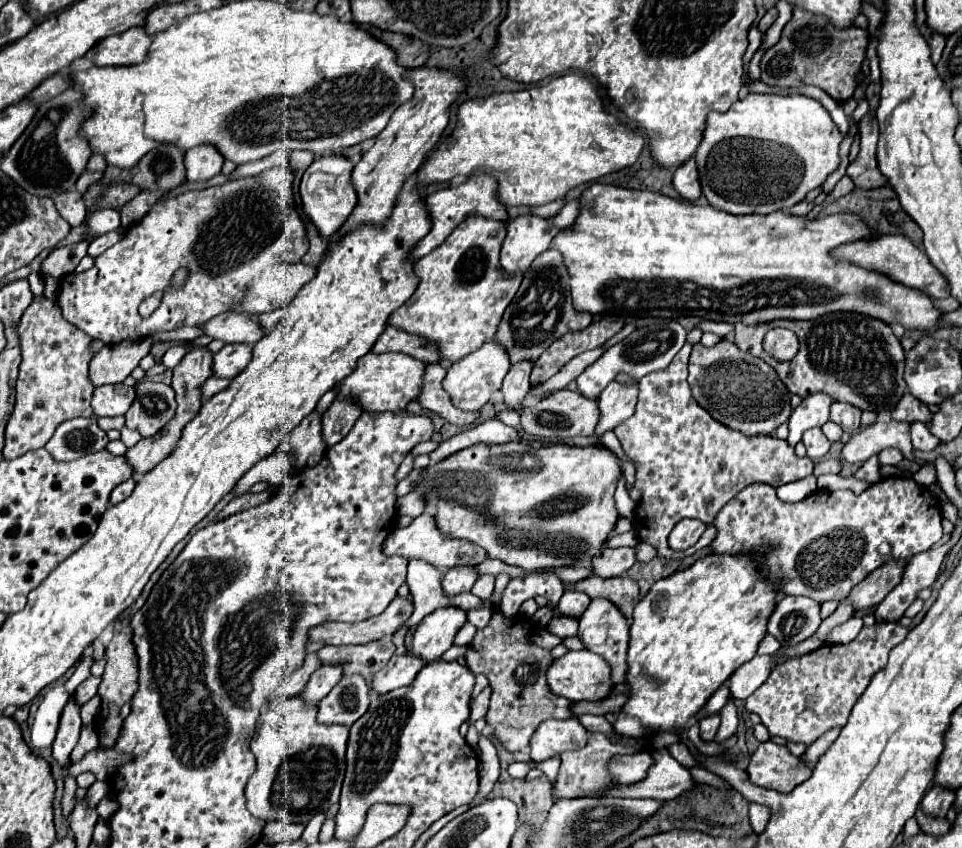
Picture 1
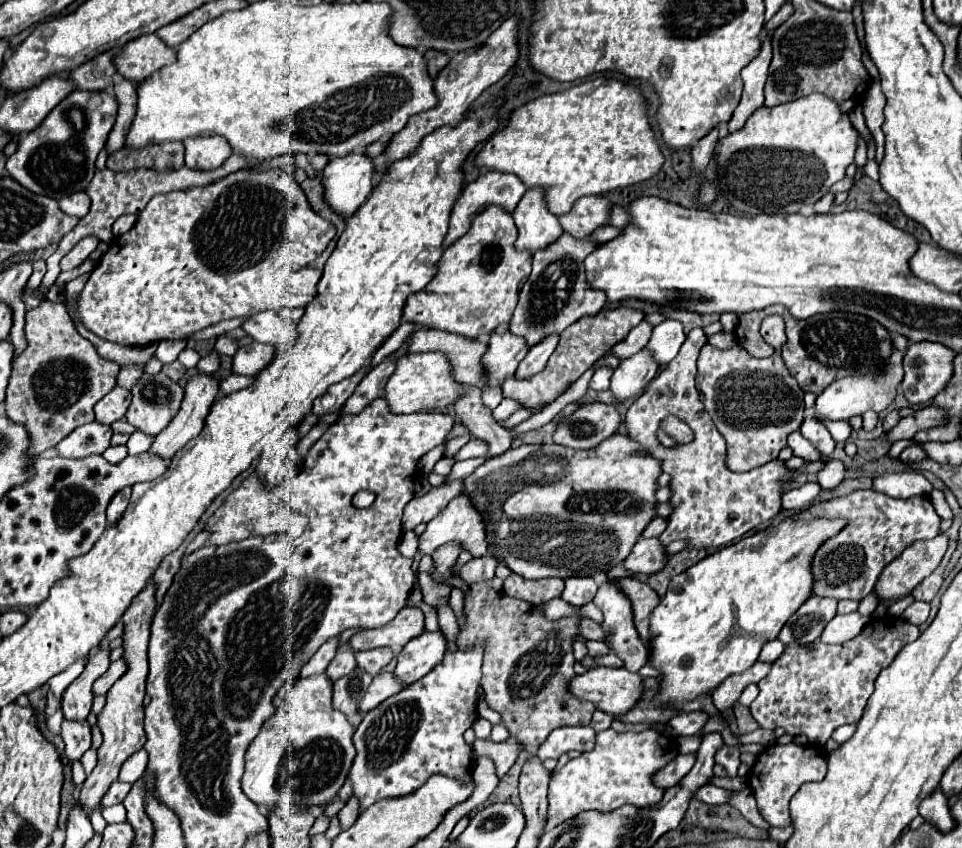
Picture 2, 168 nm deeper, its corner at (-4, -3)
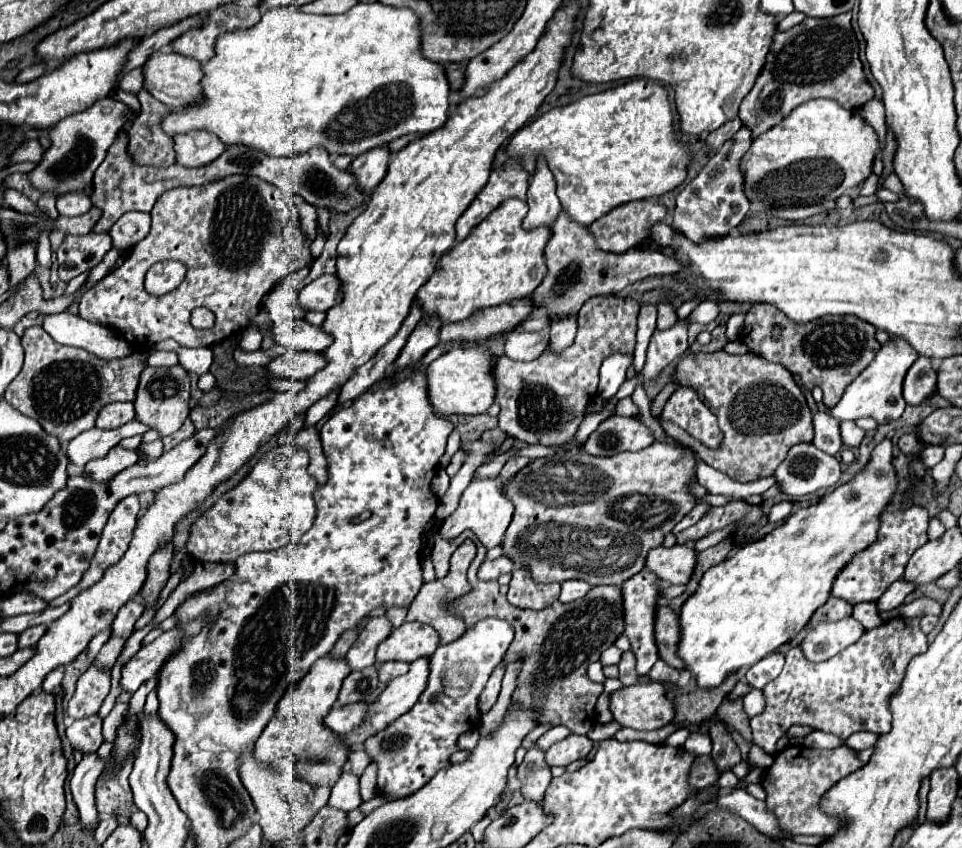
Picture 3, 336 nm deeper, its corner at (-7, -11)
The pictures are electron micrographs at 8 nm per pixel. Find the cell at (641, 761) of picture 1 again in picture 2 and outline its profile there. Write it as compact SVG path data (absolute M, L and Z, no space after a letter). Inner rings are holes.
M679 754L675 760L665 764L665 768L655 772L655 776L651 780L657 788L675 786L693 768L693 764L695 764L695 754L685 754L685 756Z

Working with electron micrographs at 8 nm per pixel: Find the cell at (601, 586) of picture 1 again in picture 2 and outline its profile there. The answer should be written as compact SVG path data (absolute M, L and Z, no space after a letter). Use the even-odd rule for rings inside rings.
M617 578L615 584L623 594L629 596L633 606L633 620L635 628L645 644L649 644L649 614L659 604L659 596L655 590L651 590L645 582L639 582L635 578Z

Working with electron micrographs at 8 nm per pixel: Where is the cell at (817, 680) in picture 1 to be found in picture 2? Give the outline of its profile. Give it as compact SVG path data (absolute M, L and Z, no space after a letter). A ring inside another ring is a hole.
M883 616L883 618L871 620L861 630L859 636L855 636L853 640L849 640L845 644L831 646L831 644L815 642L817 644L815 650L805 650L803 646L791 644L779 656L779 660L773 664L771 672L759 682L759 696L749 706L751 714L761 728L767 728L767 730L783 728L785 734L789 734L789 736L803 734L809 738L809 742L813 746L823 746L837 726L855 724L861 718L863 708L865 708L869 696L873 694L873 684L875 684L875 678L879 676L879 672L893 662L893 658L899 654L899 650L905 644L909 644L917 638L919 638L919 628L915 624L911 624L903 618L897 618L897 616Z

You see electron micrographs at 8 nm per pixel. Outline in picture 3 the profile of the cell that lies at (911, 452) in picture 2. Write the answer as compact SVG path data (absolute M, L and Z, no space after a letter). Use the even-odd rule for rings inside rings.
M928 446L924 452L922 452L922 462L928 466L928 468L932 468L932 466L936 466L942 458L944 458L944 446Z

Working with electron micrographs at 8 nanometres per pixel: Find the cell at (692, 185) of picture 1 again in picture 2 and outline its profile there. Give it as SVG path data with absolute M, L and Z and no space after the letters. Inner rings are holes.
M717 128L709 132L709 136L705 136L703 140L699 140L693 150L691 150L691 156L693 156L693 172L703 176L705 168L709 166L711 162L711 156L713 156L713 150L715 150L715 144L719 140L719 132Z

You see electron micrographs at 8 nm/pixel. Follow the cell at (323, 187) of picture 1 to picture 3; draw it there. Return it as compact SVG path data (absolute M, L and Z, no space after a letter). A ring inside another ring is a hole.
M378 146L372 148L370 152L364 152L352 162L350 170L356 174L364 194L368 194L372 188L376 188L382 182L388 168L388 160L390 160L388 146Z

